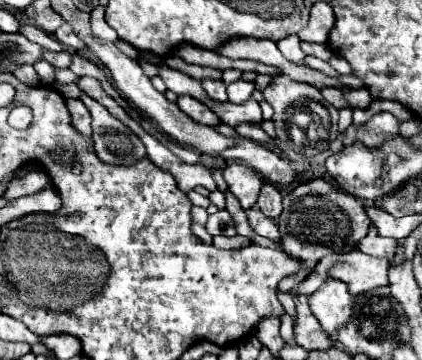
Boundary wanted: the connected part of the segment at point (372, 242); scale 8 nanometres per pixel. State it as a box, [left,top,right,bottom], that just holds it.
[358,225,398,261]

